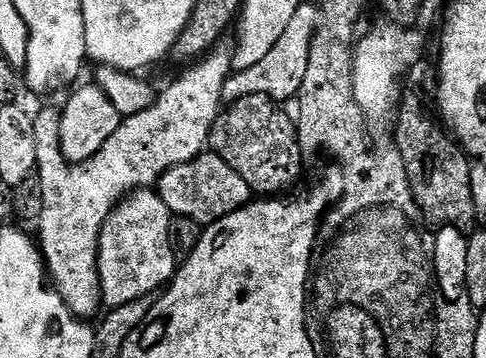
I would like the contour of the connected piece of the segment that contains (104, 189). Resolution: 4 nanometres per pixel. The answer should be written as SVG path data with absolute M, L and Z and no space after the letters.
M211 52L201 59L197 64L191 65L187 74L182 75L176 79L166 91L157 95L156 101L152 108L148 108L144 112L139 114L132 114L123 117L120 128L116 128L116 132L112 132L112 136L107 140L104 145L98 147L96 156L92 156L87 162L73 163L68 162L62 154L62 140L60 138L60 126L62 124L61 113L57 109L55 110L42 110L39 114L33 115L34 127L36 128L36 156L38 157L38 168L36 176L42 182L44 188L44 208L42 209L42 215L38 217L36 223L37 241L40 243L40 249L42 251L42 260L46 268L46 272L49 281L52 283L53 289L57 290L58 295L64 300L64 304L74 313L75 318L83 320L90 320L90 317L97 312L98 309L103 309L104 303L102 300L102 289L100 288L100 276L98 275L98 237L102 231L103 224L108 220L108 216L118 207L118 203L123 198L131 195L136 190L143 188L157 187L159 180L162 179L165 174L172 168L176 168L180 164L190 162L199 154L203 153L207 149L210 133L212 132L212 124L217 120L220 111L223 109L224 103L222 100L222 93L224 92L224 84L227 78L232 73L232 58L229 53L218 54L219 52Z

